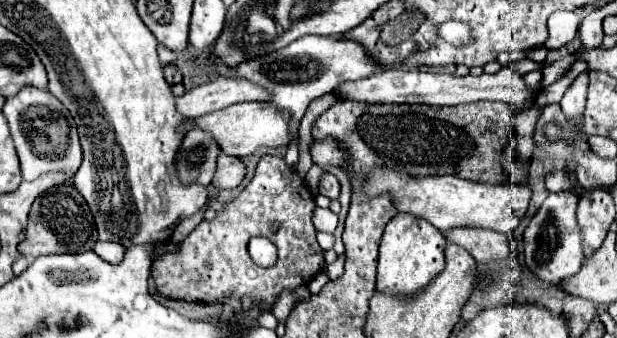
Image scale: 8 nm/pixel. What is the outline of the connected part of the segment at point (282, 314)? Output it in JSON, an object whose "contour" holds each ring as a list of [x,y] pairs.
{"contour":[[[302,285],[300,289],[296,287],[296,289],[288,289],[288,291],[284,291],[278,299],[276,299],[276,303],[272,305],[272,313],[278,317],[278,321],[286,321],[288,319],[288,315],[290,315],[290,311],[294,309],[294,305],[298,303],[298,301],[308,301],[312,296],[310,289],[308,289],[308,285]]]}

